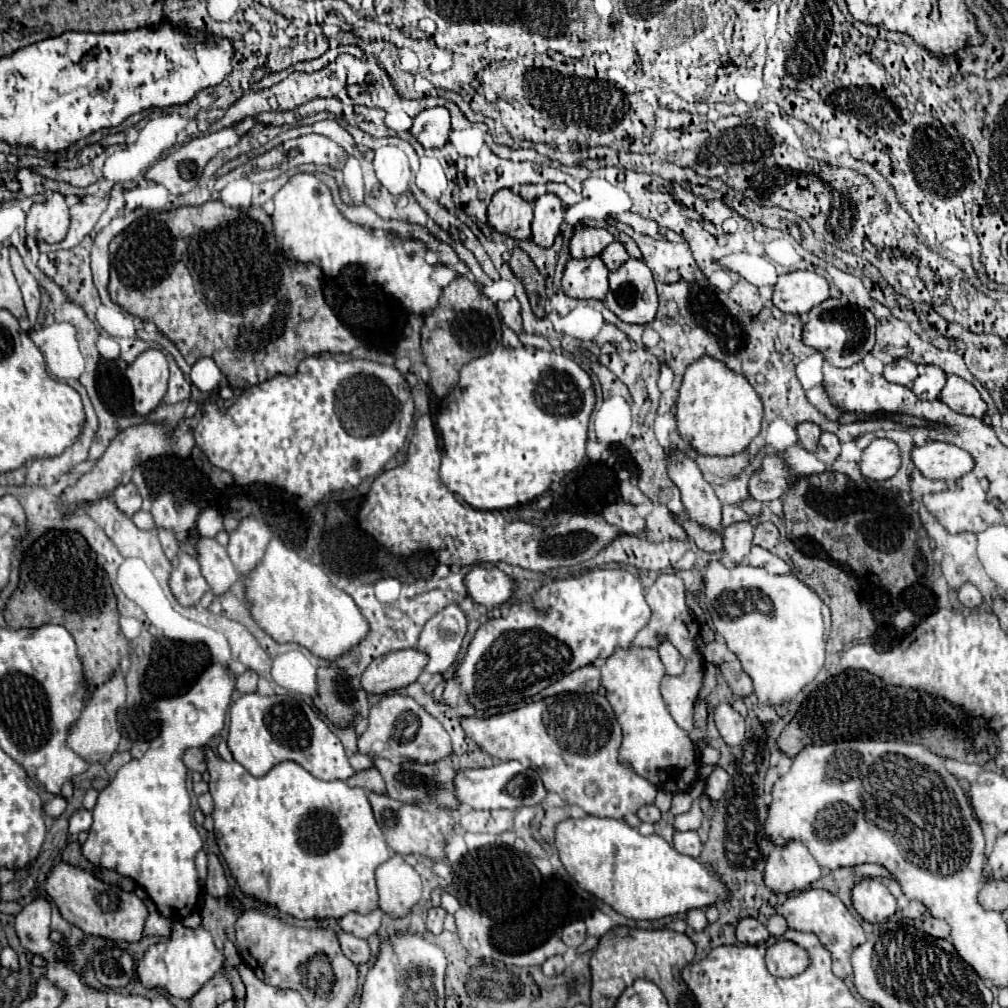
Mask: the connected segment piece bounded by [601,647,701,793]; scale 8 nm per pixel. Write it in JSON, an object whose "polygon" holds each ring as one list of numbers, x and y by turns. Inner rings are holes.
{"polygon":[[617,647,607,663,601,667,601,685,605,687,605,697,611,703,615,717,623,729,619,761,627,763,633,773,667,793,687,793,697,781,697,771,701,763,689,733,673,721,661,697,659,685,663,675,665,667,655,649],[683,783,685,787,681,787]]}

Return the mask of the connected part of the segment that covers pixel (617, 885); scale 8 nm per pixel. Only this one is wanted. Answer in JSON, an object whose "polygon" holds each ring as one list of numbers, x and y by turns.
{"polygon":[[581,817,581,819,565,819,555,827,555,849,567,873,577,881,577,885,597,899,611,905,617,913,631,919,661,919,667,915,687,913,693,907,713,905,717,899,727,897,725,885,721,885,719,877,711,867,701,865,697,859,677,853,663,837,659,835,641,835,635,827,629,827,619,819,605,817]]}

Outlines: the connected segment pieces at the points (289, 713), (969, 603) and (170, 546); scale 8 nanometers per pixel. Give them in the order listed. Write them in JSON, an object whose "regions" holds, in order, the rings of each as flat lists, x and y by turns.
{"regions":[[[241,695,229,711,227,745,233,759,255,777,265,775,273,765,281,761,295,761,313,777,323,781,347,781,357,773,353,767,349,767,349,759,337,735,331,733,331,729,317,717,317,713,309,705,293,699,291,695]],[[965,585,965,587,959,589,959,601,961,601,965,607,969,607,969,609,977,609,977,607,981,607,983,597,981,597,981,593,979,593,977,587]],[[159,529,159,541,161,541,161,545,163,545,163,551,165,551,167,559,173,561,173,559,177,557,177,551,179,551,173,533,169,533,169,531,165,531,165,529]]]}

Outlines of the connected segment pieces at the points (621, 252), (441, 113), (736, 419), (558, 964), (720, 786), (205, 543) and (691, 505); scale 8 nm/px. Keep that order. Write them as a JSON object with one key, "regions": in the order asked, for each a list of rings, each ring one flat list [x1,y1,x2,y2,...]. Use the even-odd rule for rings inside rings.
{"regions":[[[613,241,613,243,601,253,601,261,605,263,605,267,607,267,609,271,619,269,627,259,629,259,629,255,627,255,623,243,619,243,619,241]],[[433,107,421,111,411,125,411,135,427,147,443,147,449,141,451,117,445,107]],[[701,357,687,367,677,397,677,429,679,435,701,455,729,457,743,453,755,435,761,431,763,405,755,389,745,377,725,369,721,361]],[[553,955,553,957,549,957,549,959,541,965,541,969,543,969,543,973,545,973,547,977,553,977,553,975,563,973,565,967,567,967,567,965,565,965,565,961,563,961,561,955]],[[717,767,717,769,711,773,711,777,707,779,707,785,705,785,705,793,709,795,709,799,711,799,711,801,719,801,719,799,725,795,725,791,727,791,729,781,731,781,731,779,729,779,727,771,721,769,721,767]],[[201,537,195,543,195,549,199,553,199,563,203,577,207,579,211,591,215,595,223,595,231,591,231,587,239,581,237,571,233,569,233,563,225,551,223,545,219,545,215,539]],[[675,451,669,455,667,465,669,477,679,487,689,517,701,527,713,533,721,533,721,503,713,487,703,479,703,473,695,465,695,461,691,461,685,453]]]}

